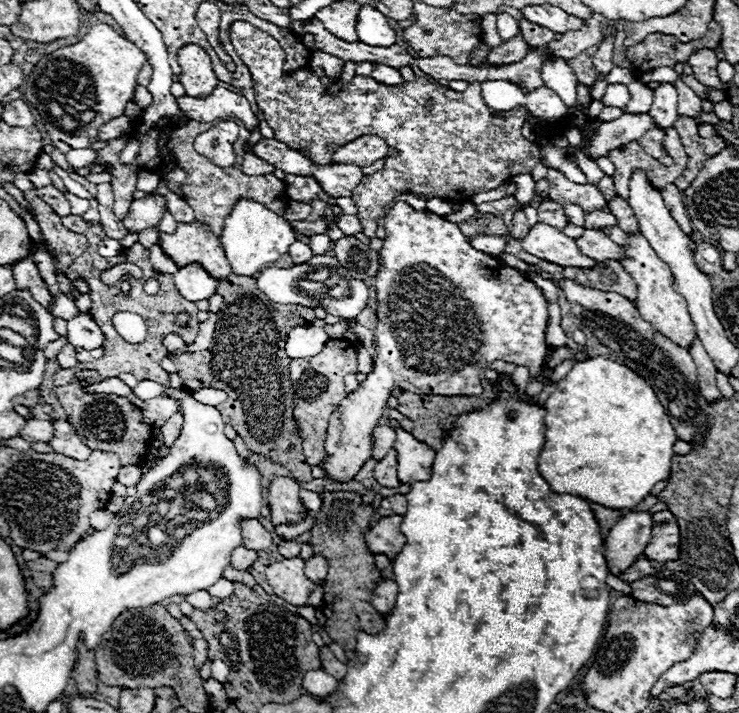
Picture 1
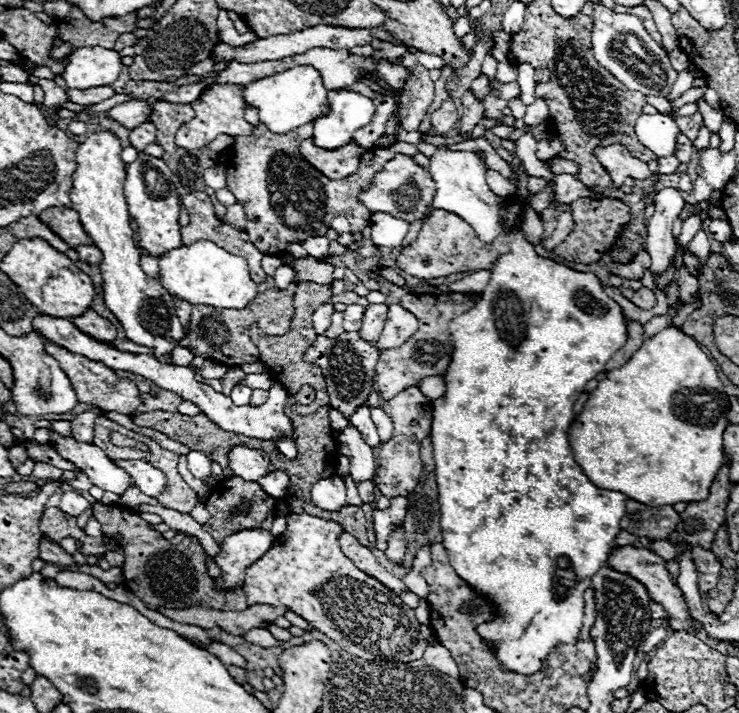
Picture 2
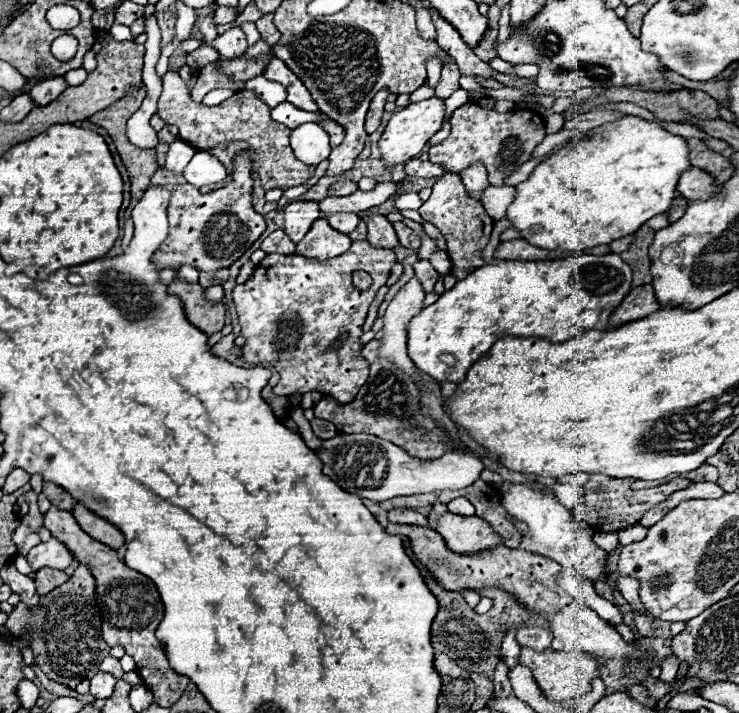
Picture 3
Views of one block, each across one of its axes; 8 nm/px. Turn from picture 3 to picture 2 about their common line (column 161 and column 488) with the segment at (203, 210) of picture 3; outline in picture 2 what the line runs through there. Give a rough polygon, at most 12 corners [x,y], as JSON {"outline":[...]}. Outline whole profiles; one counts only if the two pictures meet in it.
{"outline":[[446,210],[424,220],[396,264],[418,278],[488,270],[508,246],[478,240]]}

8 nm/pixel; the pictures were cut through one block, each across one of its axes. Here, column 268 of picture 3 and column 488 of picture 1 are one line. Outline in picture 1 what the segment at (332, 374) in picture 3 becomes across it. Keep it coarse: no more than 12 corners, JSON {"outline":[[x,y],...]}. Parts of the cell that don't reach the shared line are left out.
{"outline":[[398,202],[374,368],[330,418],[348,482],[394,388],[476,396],[466,368],[584,362],[544,292]]}

